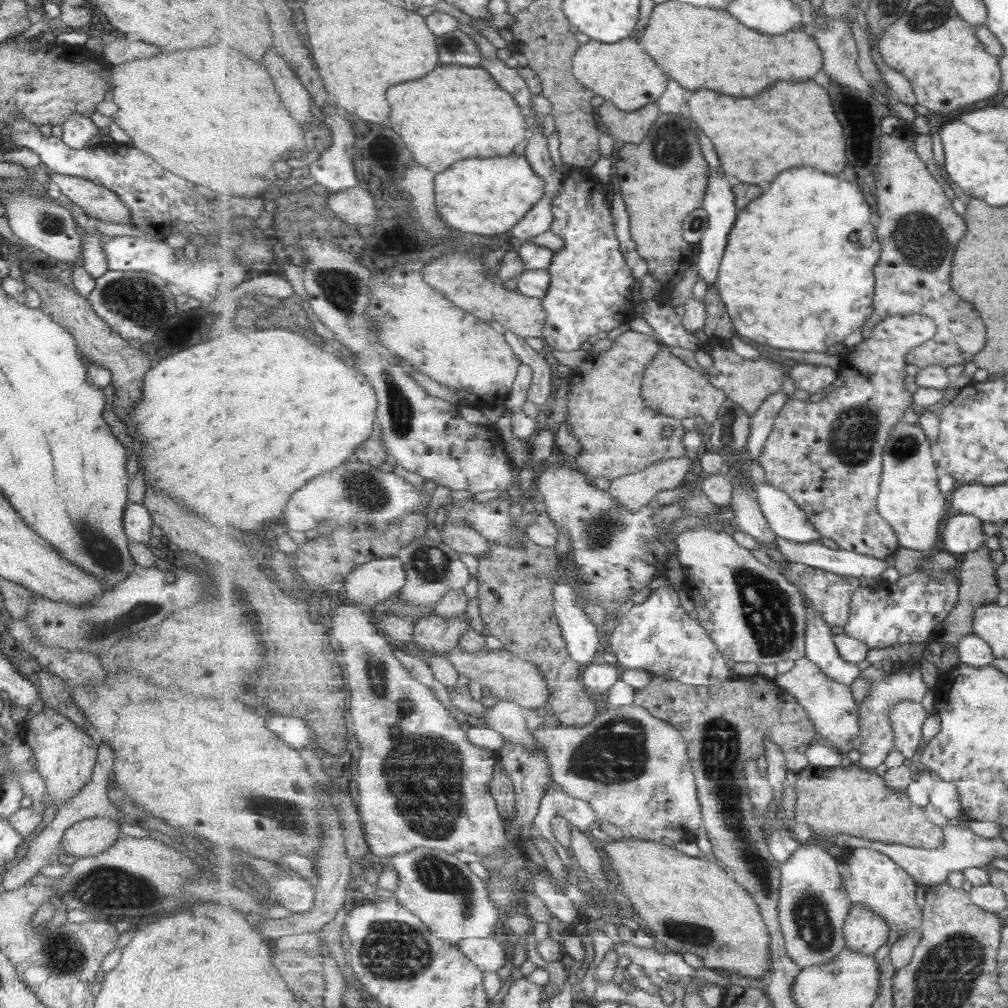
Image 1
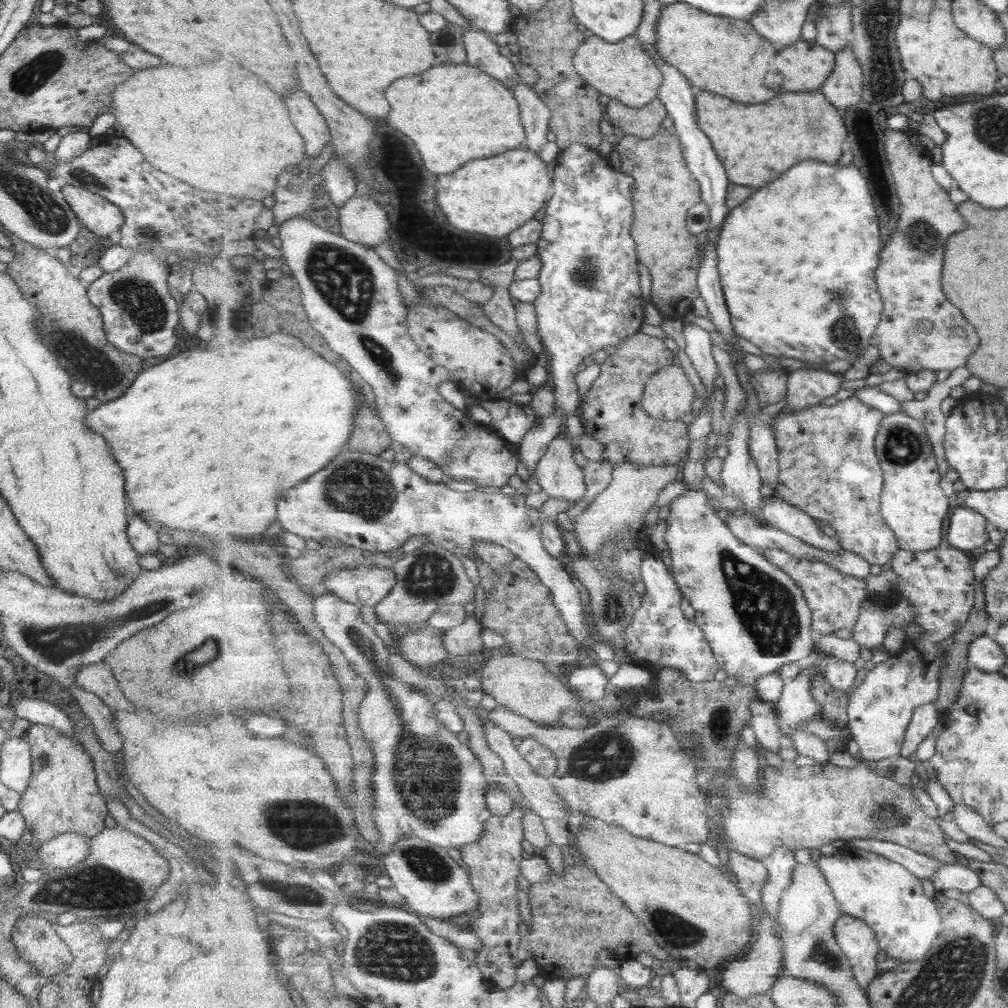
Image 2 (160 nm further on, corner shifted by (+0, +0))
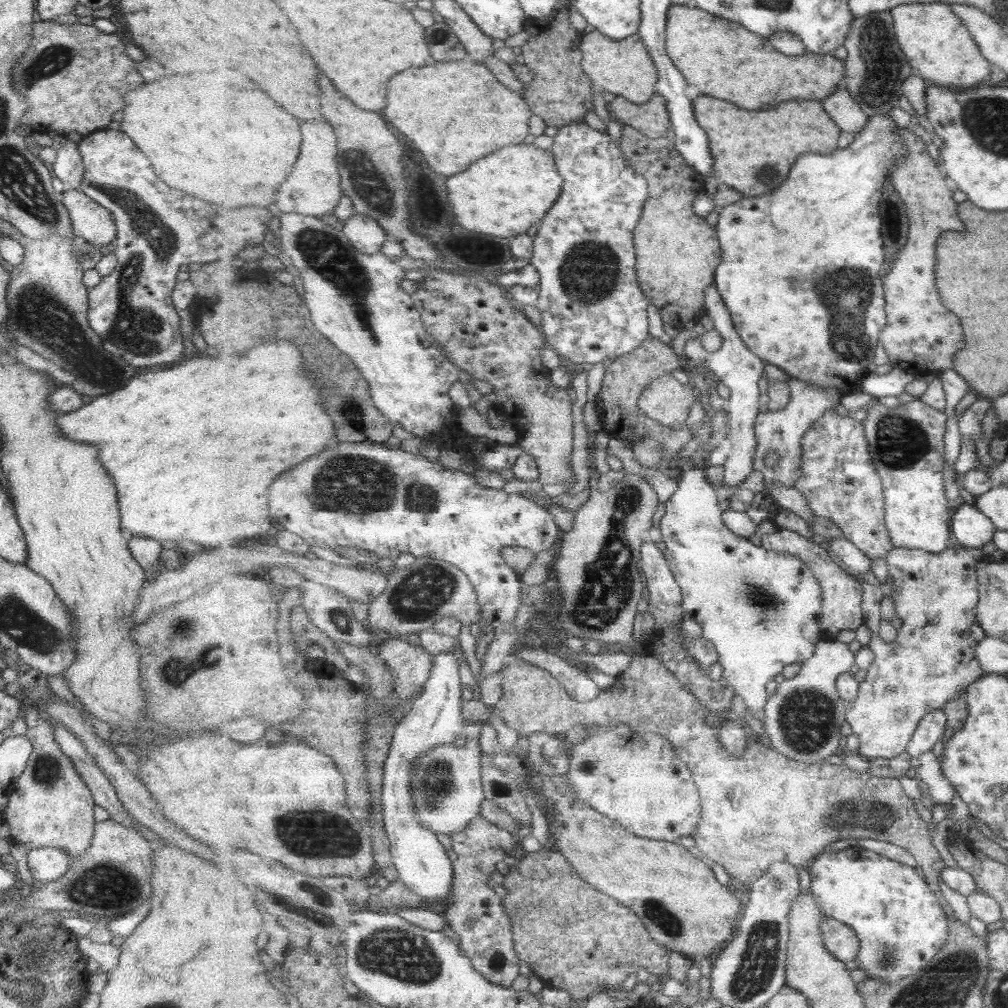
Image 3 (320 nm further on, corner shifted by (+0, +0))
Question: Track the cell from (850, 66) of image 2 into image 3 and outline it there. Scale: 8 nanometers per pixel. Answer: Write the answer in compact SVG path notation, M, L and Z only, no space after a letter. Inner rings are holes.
M840 84L822 103L843 132L856 134L867 124L869 115L859 108L859 104L844 84Z

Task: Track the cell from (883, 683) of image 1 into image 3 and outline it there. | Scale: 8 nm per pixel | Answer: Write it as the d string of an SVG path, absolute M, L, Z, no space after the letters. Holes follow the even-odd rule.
M954 543L952 548L941 553L896 547L887 554L885 561L892 578L891 595L897 609L896 616L903 623L894 641L887 643L880 639L869 644L875 660L860 683L857 701L846 706L847 723L860 738L859 755L874 762L887 762L902 755L928 712L941 710L947 703L959 699L973 683L987 674L976 656L979 642L973 638L963 639L965 632L973 626L980 601L977 560L963 546Z

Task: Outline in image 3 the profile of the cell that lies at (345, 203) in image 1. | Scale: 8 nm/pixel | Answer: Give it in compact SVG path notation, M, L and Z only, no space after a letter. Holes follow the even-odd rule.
M355 212L343 228L359 252L380 254L383 244L391 238L388 232L373 217Z

